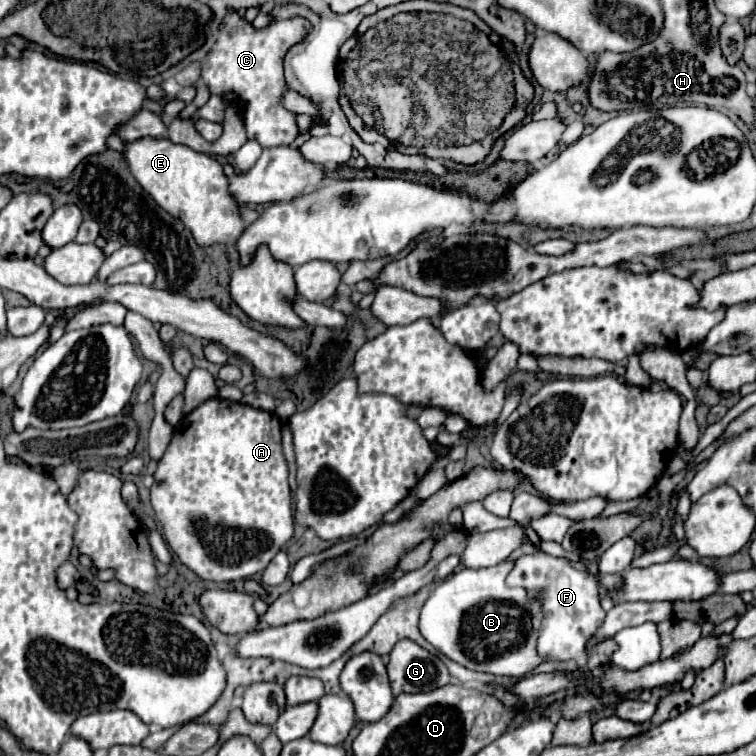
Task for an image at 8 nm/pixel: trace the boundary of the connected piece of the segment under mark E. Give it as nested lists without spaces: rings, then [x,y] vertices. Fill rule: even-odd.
[[[145,136],[127,142],[123,158],[143,190],[149,192],[163,210],[193,230],[199,246],[211,246],[217,242],[227,244],[229,240],[241,236],[241,230],[245,230],[245,224],[239,216],[239,206],[227,192],[229,180],[223,172],[223,166],[213,156],[183,144],[175,144],[169,138]]]

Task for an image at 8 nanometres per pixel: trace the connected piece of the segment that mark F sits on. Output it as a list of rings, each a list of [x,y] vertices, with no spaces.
[[[545,552],[533,556],[521,556],[517,566],[511,570],[507,578],[509,586],[523,586],[533,596],[541,590],[543,606],[549,612],[545,618],[545,626],[537,644],[537,650],[547,660],[579,660],[585,656],[585,642],[593,630],[603,622],[605,612],[599,604],[599,588],[595,576],[587,572],[579,572],[569,566],[567,558],[555,558]]]

